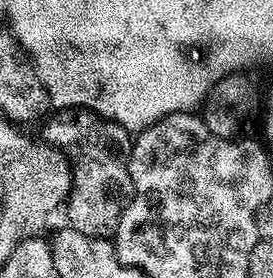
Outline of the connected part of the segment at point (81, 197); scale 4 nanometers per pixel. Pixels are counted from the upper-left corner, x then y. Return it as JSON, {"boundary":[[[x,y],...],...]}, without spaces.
{"boundary":[[[70,112],[65,116],[54,116],[50,123],[40,131],[41,137],[52,146],[57,146],[70,159],[70,168],[74,172],[74,185],[70,197],[64,206],[64,214],[70,217],[69,225],[89,238],[113,239],[118,231],[122,213],[132,198],[130,185],[130,148],[131,135],[117,122],[109,122],[107,118],[99,118],[89,112]]]}

